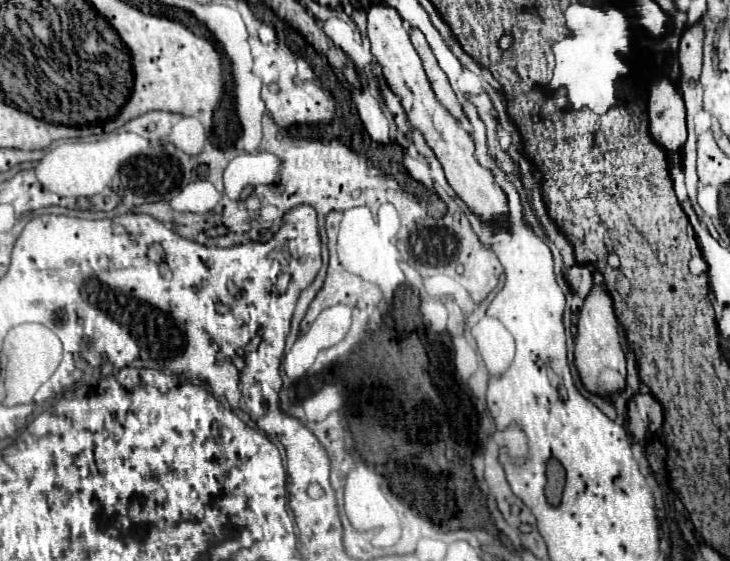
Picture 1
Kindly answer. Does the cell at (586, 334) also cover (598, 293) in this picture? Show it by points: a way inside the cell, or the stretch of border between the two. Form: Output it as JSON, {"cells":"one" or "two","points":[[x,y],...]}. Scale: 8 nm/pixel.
{"cells":"one","points":[[596,315]]}

